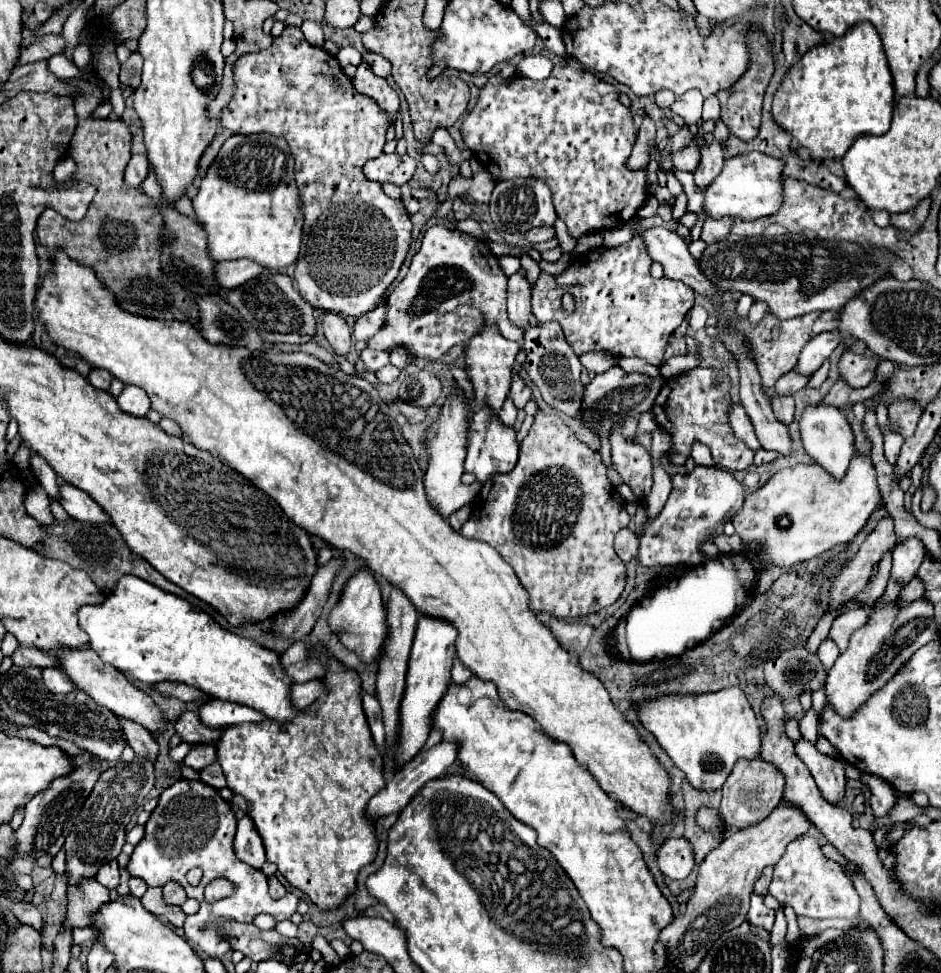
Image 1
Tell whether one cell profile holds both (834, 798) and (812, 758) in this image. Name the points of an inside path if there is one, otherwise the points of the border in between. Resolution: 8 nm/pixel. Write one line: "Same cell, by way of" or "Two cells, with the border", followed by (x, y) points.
Same cell, by way of (832, 787), (824, 764)

